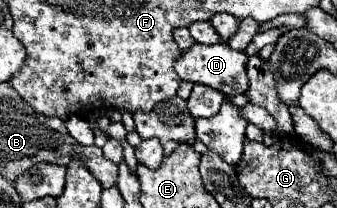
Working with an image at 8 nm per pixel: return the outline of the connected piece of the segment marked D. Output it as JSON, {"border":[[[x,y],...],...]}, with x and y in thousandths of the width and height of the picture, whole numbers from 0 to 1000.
{"border":[[[582,207],[564,245],[540,255],[540,274],[522,293],[516,332],[534,361],[534,380],[564,389],[564,399],[593,399],[611,418],[629,418],[671,466],[730,447],[736,418],[736,370],[730,370],[730,293],[736,264],[724,245],[694,245],[671,207],[641,207],[641,216],[593,216]]]}

